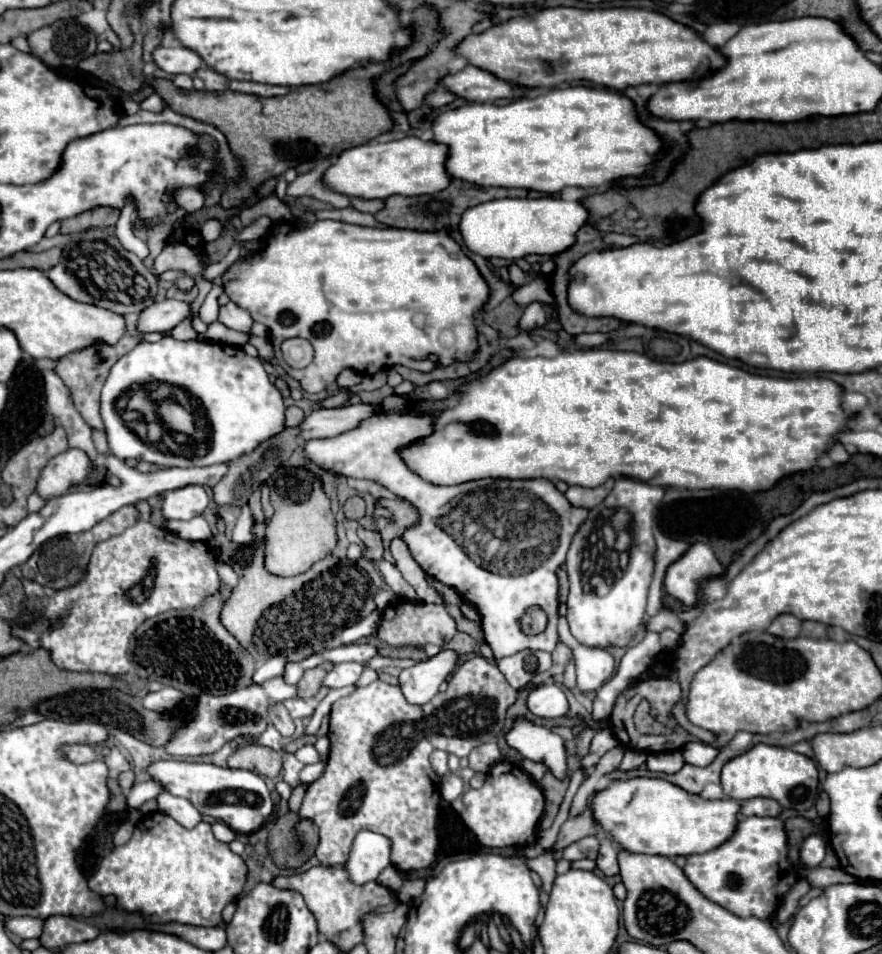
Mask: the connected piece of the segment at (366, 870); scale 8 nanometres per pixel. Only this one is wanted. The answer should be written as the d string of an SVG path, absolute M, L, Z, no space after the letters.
M360 831L350 849L346 871L356 885L378 879L378 875L392 865L392 841L374 831Z

